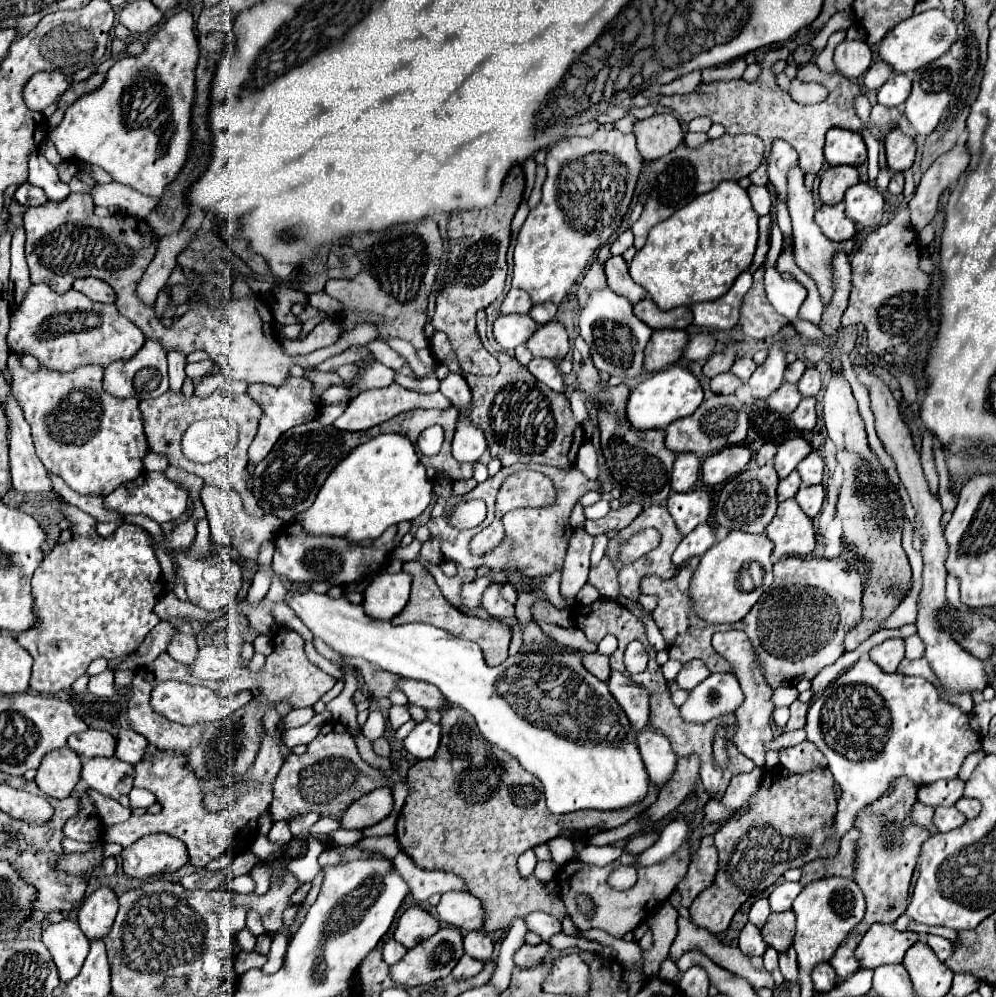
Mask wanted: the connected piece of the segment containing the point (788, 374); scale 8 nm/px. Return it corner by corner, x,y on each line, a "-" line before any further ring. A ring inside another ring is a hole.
795,361
795,363
791,363
787,369
785,369
785,381
789,381
789,383
797,383
799,379
801,379
801,375
805,373
805,363
803,361

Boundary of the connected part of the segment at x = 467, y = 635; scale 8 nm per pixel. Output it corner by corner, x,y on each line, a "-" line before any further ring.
419,561
403,563
403,571
413,577
411,597
409,597
407,607
391,623
395,623
395,625
403,625
403,623
429,623
429,625
435,625
439,629
445,629
445,631
453,633
455,637
463,637
467,641
475,641
481,647
485,661
493,661
493,667
501,665
509,657
509,643
511,643
511,627
509,625
497,621
497,619
495,621
481,621
477,617
463,615
457,607
453,607
443,597
443,593
437,587
433,575
429,573
429,569
423,563
419,563

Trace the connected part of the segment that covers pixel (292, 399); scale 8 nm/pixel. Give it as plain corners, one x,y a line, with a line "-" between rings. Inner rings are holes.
291,377
291,379
287,379
287,383
283,387
267,387
267,385
255,383
255,385
249,385
247,393
263,409
259,433
249,447
249,465
251,467
255,467
259,461
263,461
267,457
267,453
271,451
275,441
281,437
281,433
285,433
287,429
291,429
299,423
309,423
309,421
317,419
317,413
319,413
319,405
313,403
313,383
305,377

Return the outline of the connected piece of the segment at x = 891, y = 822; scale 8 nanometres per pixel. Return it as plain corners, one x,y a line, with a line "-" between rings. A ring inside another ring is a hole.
895,779
891,785
895,785
893,791
887,791
867,811
863,811
859,819
855,819
855,827
861,829
855,865
855,883
865,895
867,913
859,923
859,927
851,931
847,943
843,943
843,947
839,947
839,951
835,951
835,955
831,957
831,965
837,971
839,979
847,979
855,971
859,971
861,965
855,959
855,949
863,939
863,935
869,931
869,927
873,923
893,923
899,915
905,913
917,855
923,841
929,839
929,831
913,825
909,819
909,809
917,799
917,785
911,783
909,779

